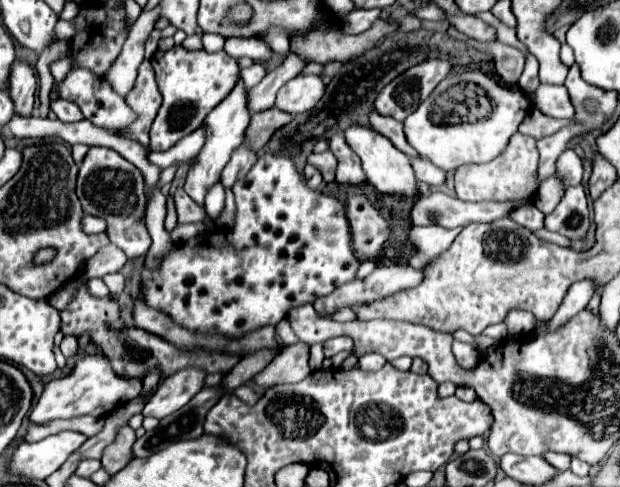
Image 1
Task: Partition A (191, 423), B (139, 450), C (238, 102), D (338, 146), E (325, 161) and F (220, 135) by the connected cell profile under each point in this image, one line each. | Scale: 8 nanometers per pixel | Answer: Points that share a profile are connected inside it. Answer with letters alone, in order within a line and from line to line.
A B
C F
D
E

